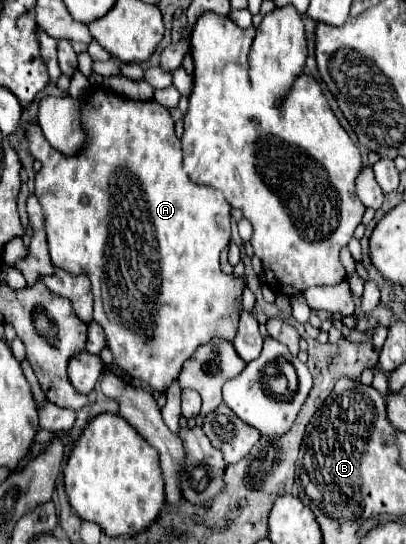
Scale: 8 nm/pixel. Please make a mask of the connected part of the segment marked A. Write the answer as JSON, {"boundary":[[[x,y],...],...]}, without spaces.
{"boundary":[[[102,86],[93,87],[83,105],[81,121],[89,135],[89,145],[83,151],[79,151],[75,157],[65,157],[59,151],[55,151],[47,143],[47,139],[41,135],[41,129],[37,125],[31,125],[27,129],[29,149],[33,157],[39,159],[43,165],[43,169],[35,175],[35,195],[45,211],[45,231],[47,231],[51,261],[55,267],[71,275],[87,275],[91,279],[91,287],[95,295],[95,321],[103,327],[107,335],[109,349],[115,355],[115,365],[119,365],[129,377],[147,381],[153,391],[165,393],[169,385],[179,377],[183,363],[195,355],[199,345],[213,339],[233,341],[237,333],[237,323],[239,323],[239,313],[241,313],[241,293],[247,287],[247,281],[245,281],[245,275],[243,277],[227,275],[219,267],[219,255],[227,247],[229,237],[231,237],[231,215],[229,215],[231,205],[223,197],[221,189],[215,189],[209,185],[197,185],[185,175],[181,141],[175,135],[175,121],[171,119],[169,111],[157,101],[133,101]]]}

